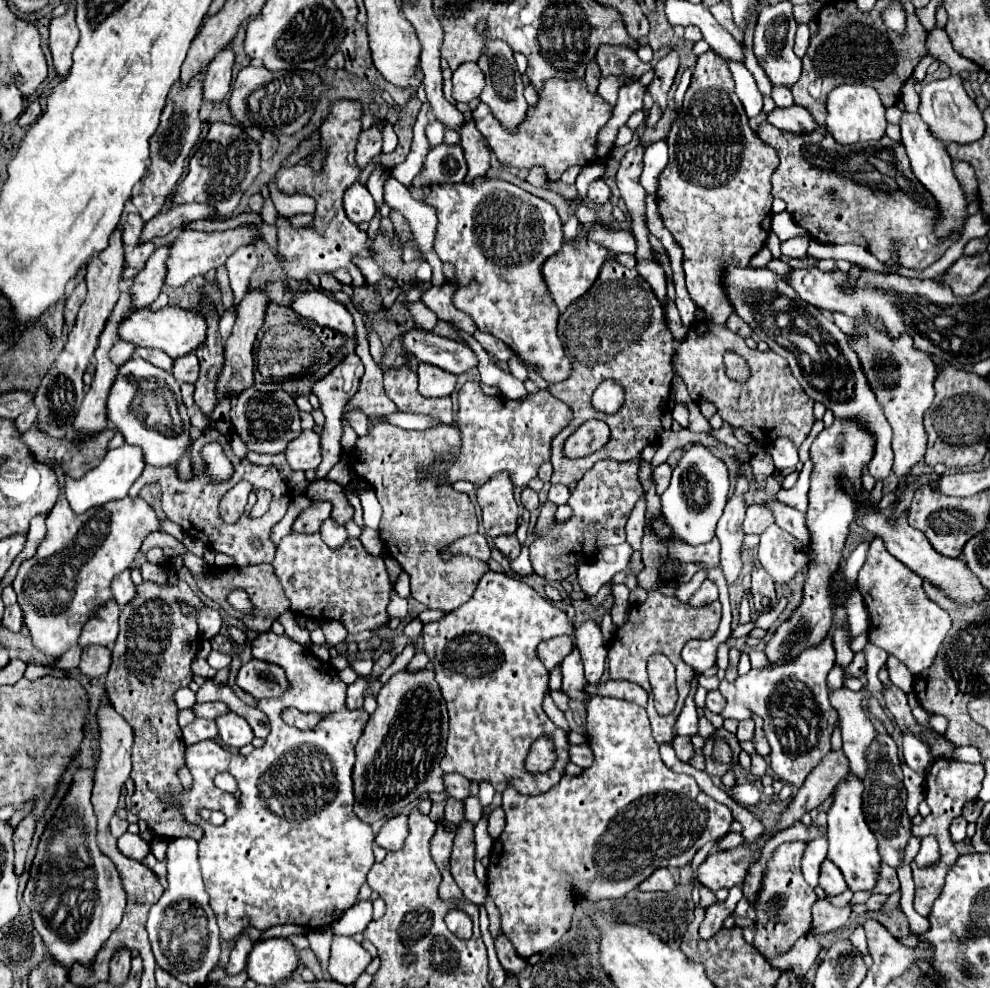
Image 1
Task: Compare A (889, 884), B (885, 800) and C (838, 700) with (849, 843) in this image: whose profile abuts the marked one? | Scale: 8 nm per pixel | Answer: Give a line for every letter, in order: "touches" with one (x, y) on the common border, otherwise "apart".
A: touches (876, 876)
B: touches (867, 822)
C: touches (856, 775)

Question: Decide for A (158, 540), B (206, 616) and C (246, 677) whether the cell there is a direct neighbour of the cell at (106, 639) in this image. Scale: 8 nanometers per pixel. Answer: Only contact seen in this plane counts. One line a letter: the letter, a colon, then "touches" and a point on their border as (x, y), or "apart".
A: apart
B: apart
C: apart

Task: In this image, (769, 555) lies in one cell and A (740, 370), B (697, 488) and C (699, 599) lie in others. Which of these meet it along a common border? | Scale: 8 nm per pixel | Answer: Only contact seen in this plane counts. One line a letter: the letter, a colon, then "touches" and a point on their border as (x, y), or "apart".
A: apart
B: apart
C: apart

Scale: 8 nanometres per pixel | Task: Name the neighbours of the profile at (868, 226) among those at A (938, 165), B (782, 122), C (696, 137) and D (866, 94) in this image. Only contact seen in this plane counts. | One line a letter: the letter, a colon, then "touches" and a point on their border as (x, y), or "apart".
A: touches (930, 192)
B: touches (791, 132)
C: touches (777, 164)
D: touches (849, 143)

